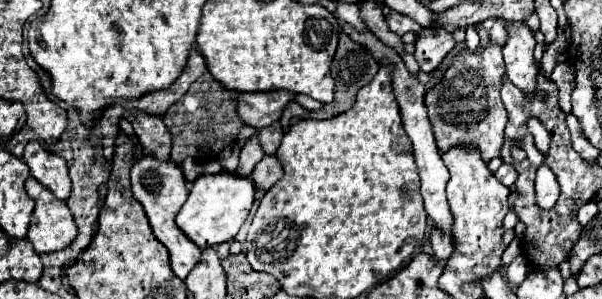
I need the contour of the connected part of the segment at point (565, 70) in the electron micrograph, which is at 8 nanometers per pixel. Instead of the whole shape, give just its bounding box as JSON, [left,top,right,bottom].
[551,62,575,114]

